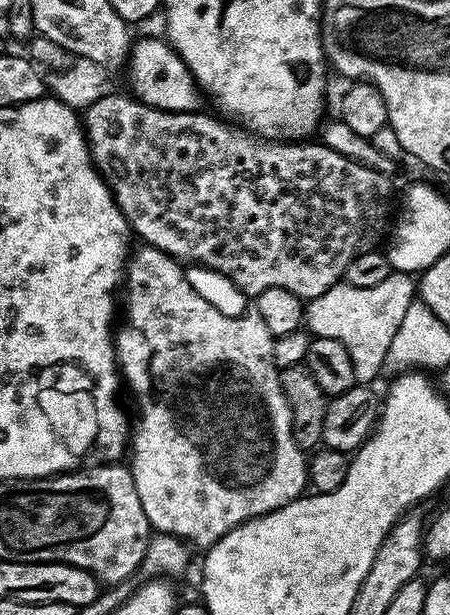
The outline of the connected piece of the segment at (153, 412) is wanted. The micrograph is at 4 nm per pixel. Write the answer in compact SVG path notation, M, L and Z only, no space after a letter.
M140 246L140 249L131 253L130 259L126 265L126 288L128 284L128 293L123 293L122 304L128 307L128 317L124 320L124 325L117 327L114 332L114 347L116 349L116 362L118 365L119 375L122 377L123 383L126 388L132 391L132 396L136 399L136 416L134 420L134 427L130 432L130 456L132 452L132 464L130 463L130 471L134 478L134 490L138 490L138 502L142 502L142 510L146 510L146 518L148 519L149 529L155 530L157 533L166 536L176 536L182 541L187 542L193 549L200 548L199 550L207 550L212 547L214 542L218 542L230 530L234 530L242 522L258 518L267 512L278 510L282 506L286 506L291 500L297 500L302 495L305 495L306 485L308 484L308 466L306 463L305 453L296 445L296 438L292 434L292 408L288 404L288 396L282 390L280 385L280 374L274 362L274 346L272 345L273 336L270 330L266 330L266 322L262 322L262 318L255 310L248 310L241 316L227 316L220 308L215 308L194 285L188 281L188 276L183 272L181 261L175 260L173 256L168 256L162 250L157 248L150 248L147 246Z

